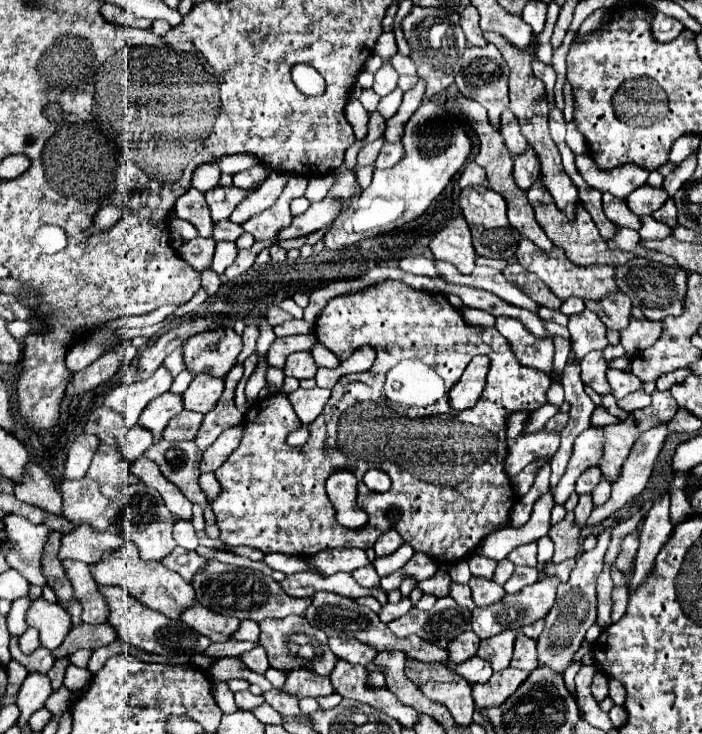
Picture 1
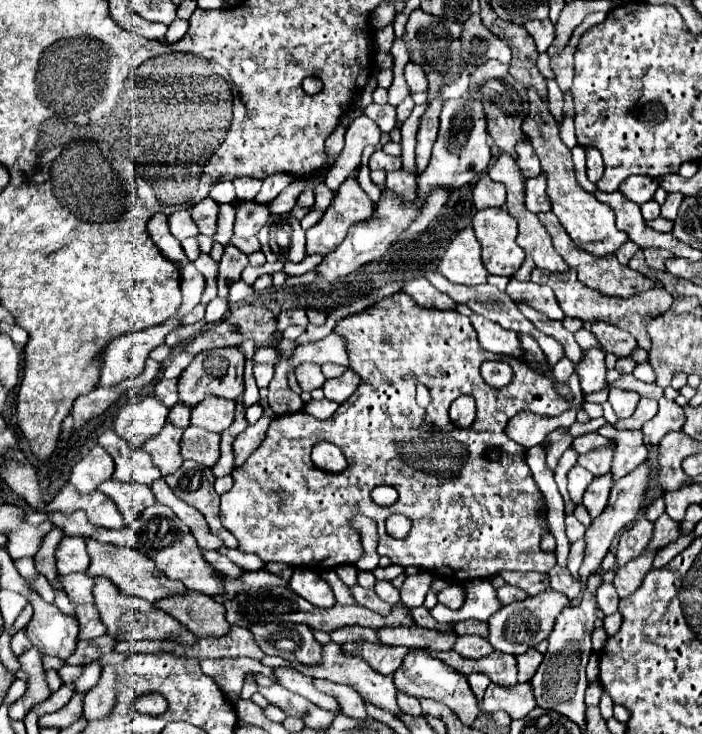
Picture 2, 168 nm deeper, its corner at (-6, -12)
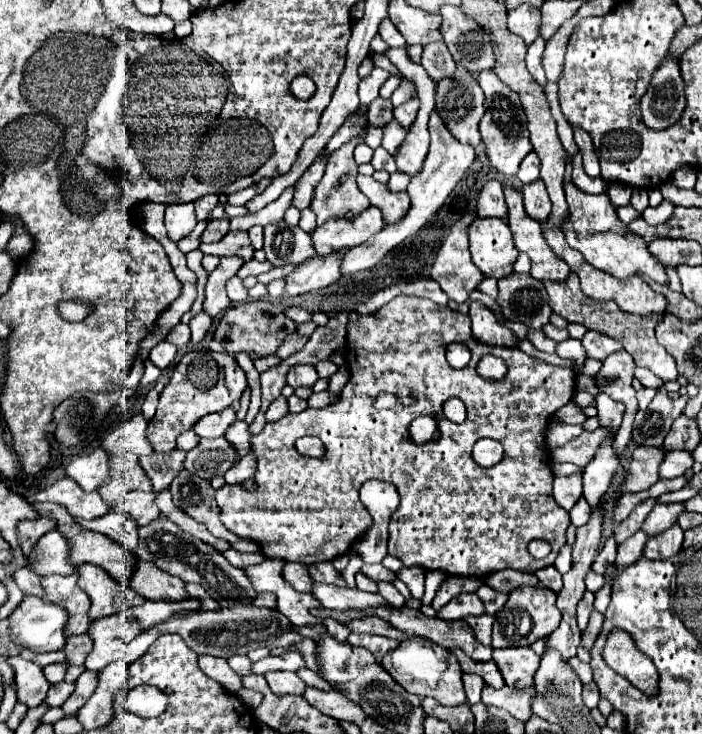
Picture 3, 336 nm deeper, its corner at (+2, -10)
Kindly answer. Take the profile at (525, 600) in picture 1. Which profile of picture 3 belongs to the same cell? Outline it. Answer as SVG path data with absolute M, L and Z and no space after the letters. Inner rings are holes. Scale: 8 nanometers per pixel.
M518 586L504 608L496 614L494 630L492 630L492 648L510 648L510 646L530 646L540 638L550 636L560 622L560 614L556 608L556 594L548 588L528 588Z

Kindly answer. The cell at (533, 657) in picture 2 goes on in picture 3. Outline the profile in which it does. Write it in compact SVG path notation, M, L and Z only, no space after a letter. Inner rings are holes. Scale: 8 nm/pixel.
M506 648L494 650L492 660L504 676L510 688L530 688L534 686L534 674L538 670L540 656L532 648Z

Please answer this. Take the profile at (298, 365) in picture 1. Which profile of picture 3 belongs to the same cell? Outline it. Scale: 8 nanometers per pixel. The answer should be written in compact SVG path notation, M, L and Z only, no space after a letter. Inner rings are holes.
M292 366L288 376L286 376L288 384L292 388L298 388L298 386L314 386L314 382L318 380L318 374L314 370L314 366Z

